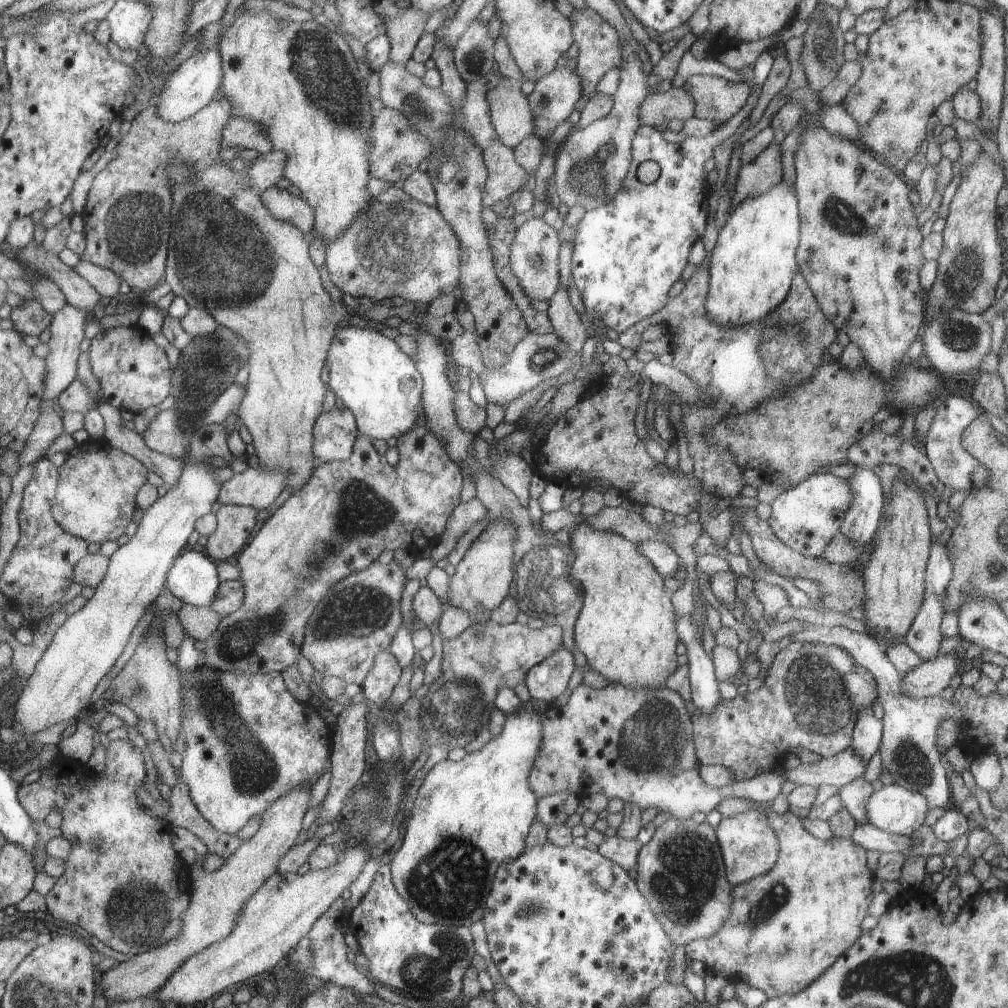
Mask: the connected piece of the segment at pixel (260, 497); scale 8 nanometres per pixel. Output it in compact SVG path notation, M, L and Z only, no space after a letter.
M249 466L243 473L234 472L228 481L221 484L221 494L218 501L222 505L252 507L258 512L266 510L280 496L280 492L285 489L285 476L285 473L277 469L266 471L260 466L256 469Z

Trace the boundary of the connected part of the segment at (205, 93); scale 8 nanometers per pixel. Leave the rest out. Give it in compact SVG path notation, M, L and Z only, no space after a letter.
M217 46L210 50L195 52L186 59L167 78L165 87L157 94L157 113L162 120L179 123L197 114L201 108L210 105L222 88L224 66L223 58Z

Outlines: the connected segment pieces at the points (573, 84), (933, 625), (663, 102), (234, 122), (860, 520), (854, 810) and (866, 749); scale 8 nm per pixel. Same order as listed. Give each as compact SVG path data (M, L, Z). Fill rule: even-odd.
M560 63L554 70L536 81L534 90L528 98L534 115L535 134L540 138L544 139L551 136L556 130L556 126L562 124L572 114L574 104L578 102L580 96L583 96L583 94L580 94L580 77L579 74L576 74L576 71L572 72L570 67Z
M940 539L934 541L933 551L930 552L928 570L925 572L925 599L921 604L921 611L913 620L913 626L909 628L909 634L905 643L924 661L933 661L938 655L938 648L944 640L941 633L941 620L945 615L945 598L949 582L953 577L953 561L950 560L946 546L940 544Z
M671 87L665 92L650 95L640 108L641 124L666 126L670 120L692 120L696 105L693 96L684 87Z
M231 116L222 132L221 148L256 150L260 155L273 150L273 144L262 125L247 118Z
M854 467L854 475L849 478L853 486L853 503L845 514L840 534L849 538L854 545L866 545L875 538L880 520L884 516L884 496L878 476L872 470Z
M860 777L840 787L836 793L840 795L843 806L850 812L851 818L862 824L868 822L867 804L874 791L871 784Z
M871 707L860 712L854 728L852 746L867 761L881 748L884 739L884 722L874 715Z

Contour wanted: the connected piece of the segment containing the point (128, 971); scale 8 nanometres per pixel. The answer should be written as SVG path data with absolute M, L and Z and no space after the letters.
M312 783L305 787L296 787L280 799L269 804L268 810L263 812L263 818L260 829L257 833L241 844L241 847L226 859L222 868L212 873L204 871L202 864L192 863L190 867L190 880L193 894L190 895L190 908L186 909L182 917L183 925L180 934L169 940L169 943L162 945L152 951L136 955L128 960L118 963L109 968L98 981L98 988L102 989L102 1000L107 1003L112 1001L128 1002L136 1000L138 997L147 997L148 994L154 994L156 990L162 988L162 984L172 976L192 954L198 954L206 950L210 944L224 940L236 927L241 918L242 907L248 902L249 898L258 891L261 886L276 872L278 860L296 844L296 838L302 830L302 818L308 812L310 806L310 791L313 788Z

